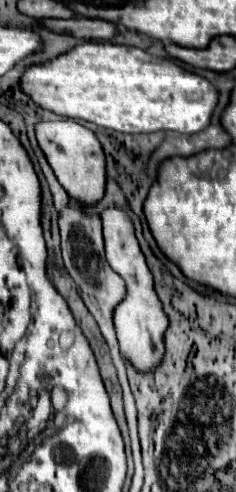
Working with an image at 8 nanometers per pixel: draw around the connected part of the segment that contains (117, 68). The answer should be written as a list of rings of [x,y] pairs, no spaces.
[[[82,42],[50,62],[28,66],[22,72],[20,90],[28,94],[40,108],[50,110],[58,116],[82,118],[96,126],[128,134],[148,134],[158,130],[196,134],[208,126],[214,106],[218,102],[216,88],[202,76],[180,68],[170,60],[156,58],[146,50],[118,46],[112,42]]]

